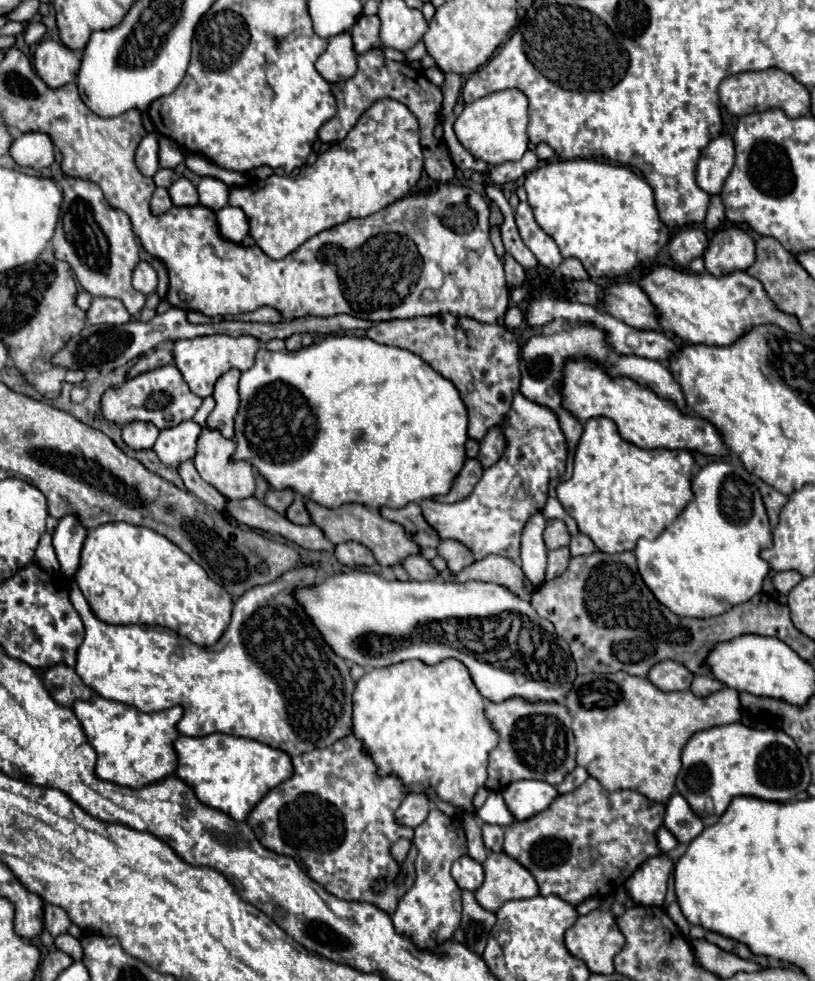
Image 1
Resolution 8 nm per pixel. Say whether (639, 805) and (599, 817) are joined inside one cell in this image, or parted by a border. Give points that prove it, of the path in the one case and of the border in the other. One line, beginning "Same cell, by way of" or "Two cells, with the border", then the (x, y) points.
Same cell, by way of (619, 813)

